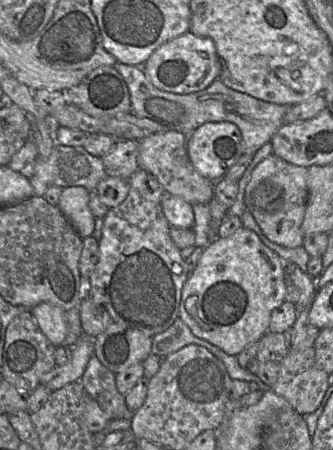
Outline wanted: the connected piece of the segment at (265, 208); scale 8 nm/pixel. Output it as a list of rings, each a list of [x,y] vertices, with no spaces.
[[[271,153],[253,170],[245,188],[246,210],[253,215],[268,240],[286,248],[303,246],[302,223],[308,198],[307,170]]]

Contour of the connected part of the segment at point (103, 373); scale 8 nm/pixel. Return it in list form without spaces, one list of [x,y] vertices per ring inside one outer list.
[[[94,354],[79,379],[87,393],[98,402],[109,420],[130,417],[125,395],[118,391],[115,379],[116,375],[107,369]]]

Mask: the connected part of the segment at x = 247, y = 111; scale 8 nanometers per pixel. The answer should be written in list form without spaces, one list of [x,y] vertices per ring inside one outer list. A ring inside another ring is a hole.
[[[117,62],[114,67],[121,74],[121,76],[123,77],[123,79],[125,80],[125,82],[128,86],[131,104],[132,104],[131,110],[132,110],[132,113],[134,113],[136,116],[138,116],[139,118],[148,118],[148,119],[154,120],[154,121],[162,124],[167,130],[173,130],[176,132],[180,132],[185,136],[191,135],[191,133],[193,133],[197,128],[199,128],[200,126],[202,126],[203,124],[208,123],[208,122],[231,122],[231,123],[235,124],[241,132],[242,141],[243,141],[243,153],[256,153],[264,144],[270,142],[271,138],[276,133],[276,131],[284,124],[284,117],[289,109],[289,106],[294,106],[294,105],[280,105],[280,104],[270,103],[270,102],[266,102],[266,101],[254,98],[248,94],[245,94],[245,93],[242,93],[242,92],[239,92],[239,91],[236,91],[236,90],[233,90],[233,89],[227,87],[219,79],[214,80],[204,90],[189,93],[189,94],[175,94],[172,92],[160,90],[157,87],[155,87],[151,83],[151,81],[148,79],[147,75],[145,74],[145,65],[143,65],[143,66],[142,65],[128,65],[128,64]]]

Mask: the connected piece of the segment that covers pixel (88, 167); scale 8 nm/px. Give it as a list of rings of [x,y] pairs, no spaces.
[[[54,142],[51,154],[47,159],[37,159],[25,166],[20,173],[27,176],[32,187],[33,196],[43,197],[48,188],[82,186],[89,191],[95,191],[97,185],[107,175],[101,158],[91,155],[82,146],[65,146]]]

